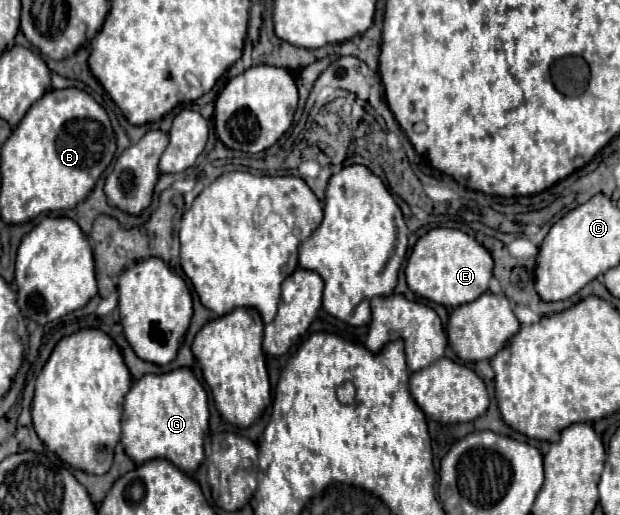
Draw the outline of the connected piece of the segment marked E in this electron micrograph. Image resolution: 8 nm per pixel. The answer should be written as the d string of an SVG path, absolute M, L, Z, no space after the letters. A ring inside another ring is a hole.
M433 228L417 240L407 260L405 274L409 288L417 296L445 308L457 308L465 302L473 302L473 298L479 298L489 290L493 258L475 238L467 236L465 232L453 228Z

